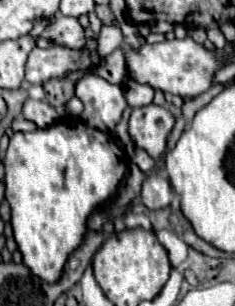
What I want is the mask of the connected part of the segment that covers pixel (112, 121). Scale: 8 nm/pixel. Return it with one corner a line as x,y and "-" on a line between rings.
85,75
77,83
75,93
85,105
85,111
81,113
85,125
101,129
105,133
117,127
121,113
127,107
121,85
111,85
97,75

